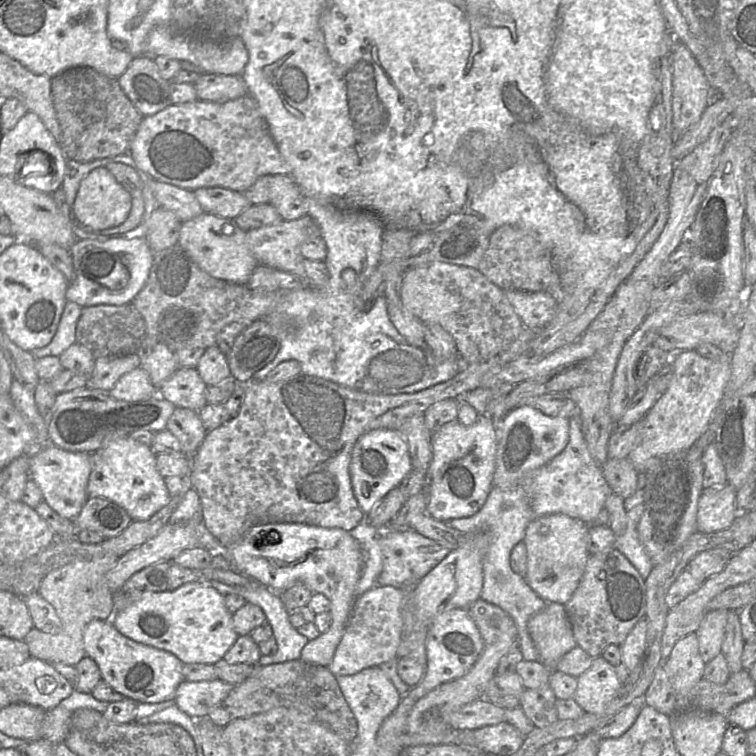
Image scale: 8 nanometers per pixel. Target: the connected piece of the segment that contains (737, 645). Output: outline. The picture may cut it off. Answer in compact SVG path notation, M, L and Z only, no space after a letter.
M729 610L721 647L721 653L726 659L730 674L742 670L741 655L744 640L742 637L738 612L739 611Z

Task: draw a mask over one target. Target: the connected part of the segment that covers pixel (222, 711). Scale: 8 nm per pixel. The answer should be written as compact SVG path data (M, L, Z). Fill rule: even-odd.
M300 660L277 664L256 665L253 673L242 683L234 685L228 696L214 707L207 718L218 727L230 722L266 712L272 708L294 708L327 726L350 744L357 735L357 720L351 711L336 676L327 666Z

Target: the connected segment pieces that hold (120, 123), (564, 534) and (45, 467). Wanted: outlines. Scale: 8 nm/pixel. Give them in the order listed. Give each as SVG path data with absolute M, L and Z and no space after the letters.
M75 67L51 78L51 95L61 128L60 147L67 159L87 163L128 153L143 116L125 95L117 79L90 67Z
M551 514L531 521L525 532L527 569L523 577L529 587L546 602L565 604L570 600L589 558L589 525L565 514Z
M52 443L29 458L29 477L42 492L43 500L60 516L76 518L88 499L87 485L91 473L91 453L69 452Z

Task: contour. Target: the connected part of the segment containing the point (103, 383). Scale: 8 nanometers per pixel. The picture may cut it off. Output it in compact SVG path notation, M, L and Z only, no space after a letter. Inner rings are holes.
M137 353L100 357L96 359L93 373L85 387L110 391L121 376L138 367L140 358Z

